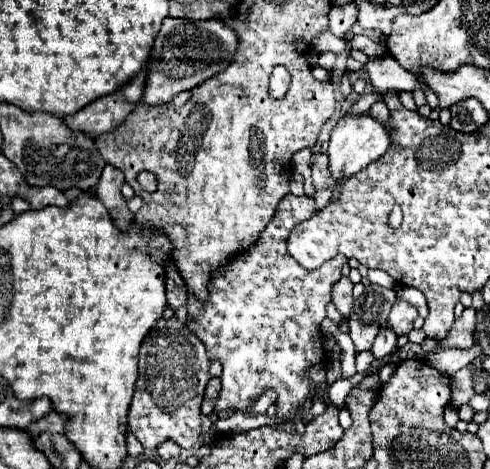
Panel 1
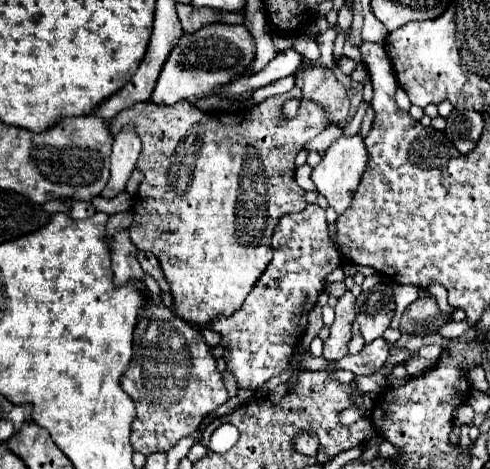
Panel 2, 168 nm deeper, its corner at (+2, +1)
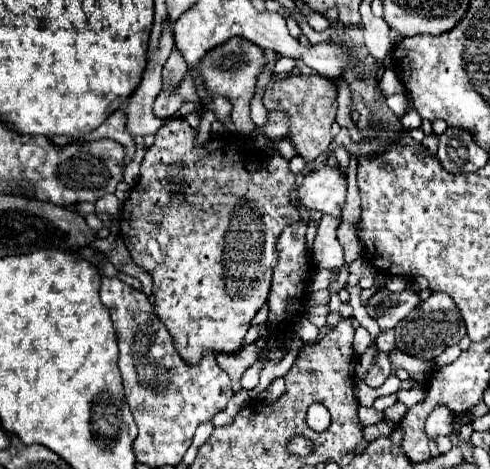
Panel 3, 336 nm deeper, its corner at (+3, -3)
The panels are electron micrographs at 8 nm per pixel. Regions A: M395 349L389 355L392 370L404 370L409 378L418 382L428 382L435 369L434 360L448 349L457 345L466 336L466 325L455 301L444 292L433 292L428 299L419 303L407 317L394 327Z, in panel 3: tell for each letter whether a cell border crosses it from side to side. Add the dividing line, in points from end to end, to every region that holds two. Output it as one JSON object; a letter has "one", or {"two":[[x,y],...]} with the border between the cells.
{"A":{"two":[[395,348],[414,356],[433,362]]}}

